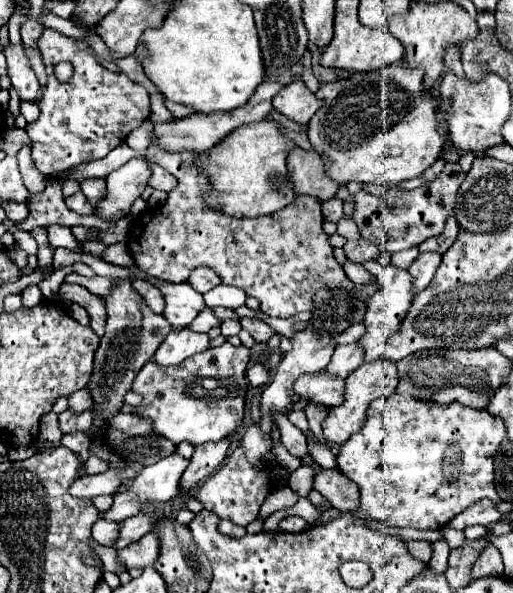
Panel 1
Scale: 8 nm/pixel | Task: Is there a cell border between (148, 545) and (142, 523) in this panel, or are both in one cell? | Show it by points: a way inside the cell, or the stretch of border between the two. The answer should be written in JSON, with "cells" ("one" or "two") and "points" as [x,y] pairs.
{"cells":"two","points":[[118,550],[130,546],[133,542],[138,542],[145,534],[154,529]]}

